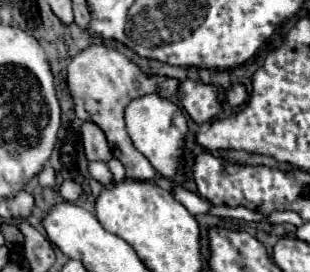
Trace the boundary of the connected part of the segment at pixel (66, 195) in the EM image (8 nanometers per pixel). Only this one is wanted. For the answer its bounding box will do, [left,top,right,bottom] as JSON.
[59,181,79,201]

